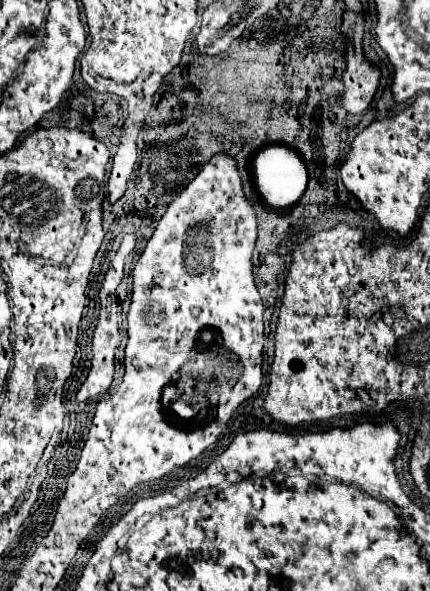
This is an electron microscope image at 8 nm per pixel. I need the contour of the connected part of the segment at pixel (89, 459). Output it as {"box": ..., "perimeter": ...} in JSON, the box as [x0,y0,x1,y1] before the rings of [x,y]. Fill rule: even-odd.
{"box":[62,153,264,537],"perimeter":[[[218,153],[214,155],[202,169],[200,173],[194,177],[194,181],[168,205],[168,211],[162,215],[154,235],[148,239],[134,271],[132,271],[132,279],[134,279],[134,289],[132,289],[132,303],[130,303],[130,311],[128,311],[128,343],[126,343],[126,357],[122,362],[116,362],[115,375],[109,390],[111,392],[109,398],[103,399],[98,403],[94,419],[92,419],[92,427],[88,431],[86,443],[80,451],[80,459],[76,461],[78,467],[74,471],[72,467],[72,485],[70,491],[64,495],[62,499],[62,521],[64,525],[72,527],[72,531],[80,537],[84,533],[90,533],[96,526],[104,513],[116,503],[116,497],[126,495],[130,489],[134,489],[140,483],[146,481],[156,481],[162,479],[164,475],[168,475],[170,471],[174,471],[176,467],[182,467],[186,463],[190,463],[194,457],[198,457],[202,451],[206,451],[210,445],[215,444],[225,427],[222,423],[228,423],[234,415],[234,411],[250,397],[254,397],[260,387],[262,387],[262,365],[263,365],[263,345],[264,345],[264,321],[262,307],[262,299],[260,293],[254,285],[252,279],[252,249],[256,243],[256,215],[254,215],[254,207],[248,203],[248,199],[244,197],[242,191],[242,181],[240,181],[240,173],[236,167],[236,161],[226,155],[226,153]]]}

